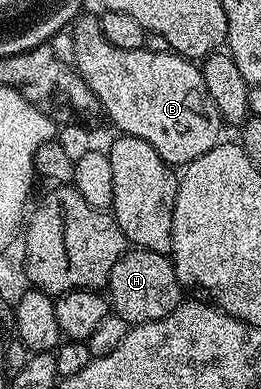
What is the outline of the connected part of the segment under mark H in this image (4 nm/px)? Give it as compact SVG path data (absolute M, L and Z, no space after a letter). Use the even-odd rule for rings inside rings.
M131 248L122 254L108 282L111 310L132 327L159 321L168 316L184 300L184 290L174 270L174 262L167 254Z

